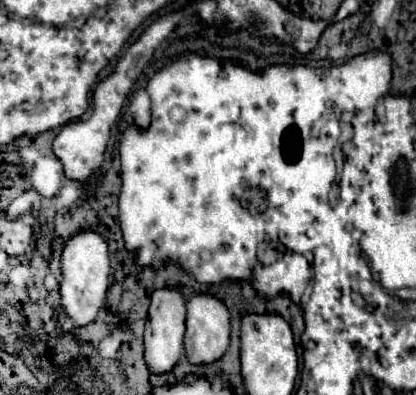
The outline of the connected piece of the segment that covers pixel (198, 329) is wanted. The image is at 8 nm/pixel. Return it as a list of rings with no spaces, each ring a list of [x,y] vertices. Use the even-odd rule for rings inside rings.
[[[193,295],[187,301],[187,333],[185,333],[185,357],[191,365],[217,363],[229,347],[229,311],[223,301],[211,295]]]

